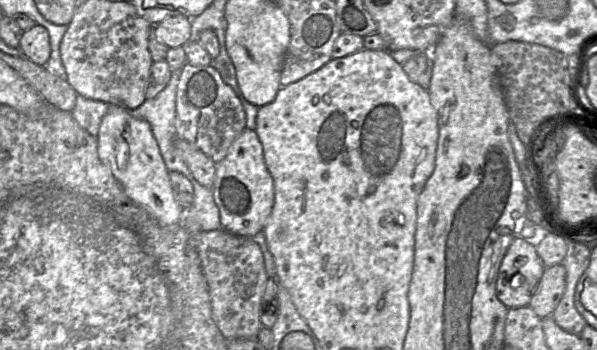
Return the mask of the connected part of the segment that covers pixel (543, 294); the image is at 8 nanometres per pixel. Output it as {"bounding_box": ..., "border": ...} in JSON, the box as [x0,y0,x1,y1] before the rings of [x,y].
{"bounding_box":[529,264,566,318],"border":[[[562,264],[546,267],[531,297],[529,307],[539,318],[552,316],[566,289],[566,269]]]}

